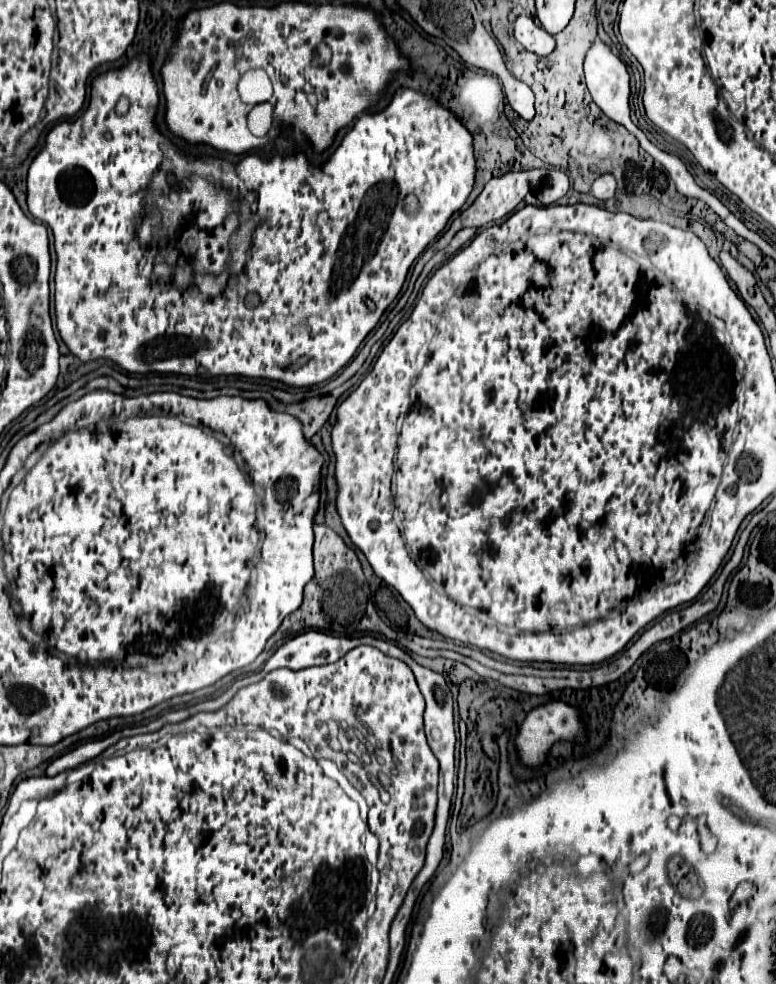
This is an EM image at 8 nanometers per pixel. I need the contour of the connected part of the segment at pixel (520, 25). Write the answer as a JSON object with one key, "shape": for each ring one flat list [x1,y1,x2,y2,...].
{"shape":[[519,16,515,20,515,38,523,44,525,50,543,58,549,56,555,48,555,38,537,26,529,16]]}

